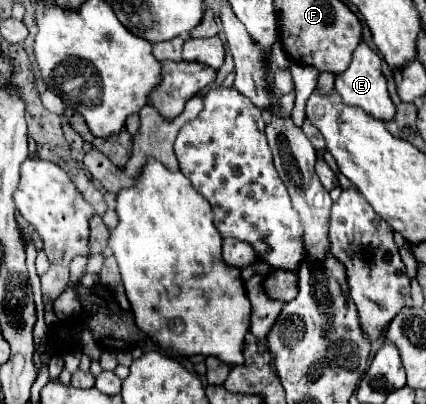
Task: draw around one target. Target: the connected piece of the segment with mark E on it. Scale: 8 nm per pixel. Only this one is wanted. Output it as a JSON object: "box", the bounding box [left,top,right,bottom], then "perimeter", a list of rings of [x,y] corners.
{"box":[335,42,395,122],"perimeter":[[[361,42],[357,46],[357,50],[353,52],[353,60],[351,60],[349,68],[343,74],[335,76],[335,90],[343,98],[343,104],[361,106],[365,110],[365,114],[375,120],[391,122],[395,118],[395,104],[391,102],[391,98],[387,94],[387,80],[381,72],[381,58],[365,42]]]}

